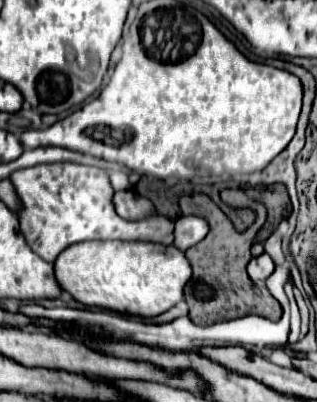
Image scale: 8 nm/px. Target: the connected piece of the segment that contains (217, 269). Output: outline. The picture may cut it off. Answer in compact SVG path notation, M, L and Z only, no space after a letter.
M199 196L197 214L209 222L209 234L185 254L193 266L193 278L185 286L185 300L189 304L189 316L195 324L215 324L219 320L231 320L245 314L259 314L271 320L281 318L281 304L271 296L267 286L255 286L247 276L247 264L251 260L251 244L255 232L237 232L231 220L221 208L207 196Z

